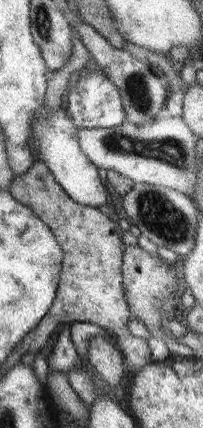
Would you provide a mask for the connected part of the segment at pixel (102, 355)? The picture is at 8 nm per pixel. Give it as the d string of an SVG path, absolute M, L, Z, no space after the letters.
M97 334L90 339L88 345L89 365L97 371L97 375L110 385L115 387L126 377L121 352L119 352L106 334Z

